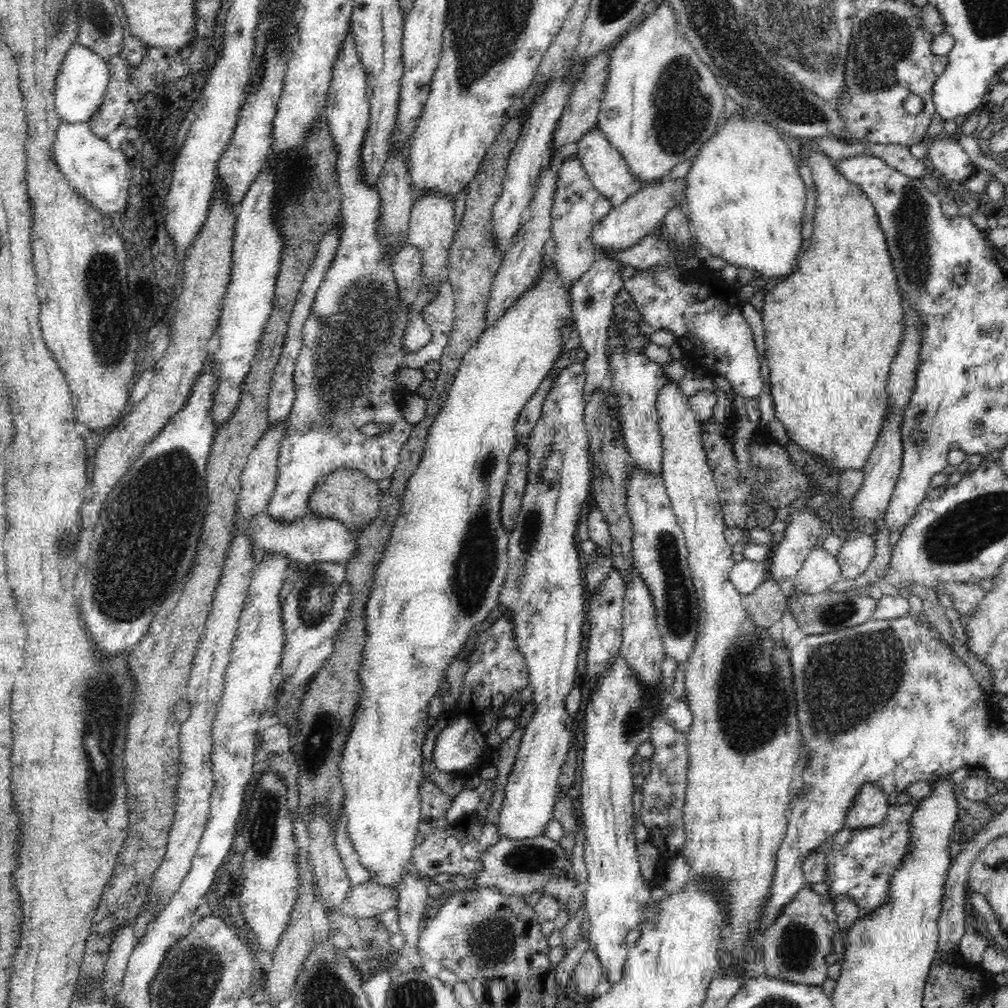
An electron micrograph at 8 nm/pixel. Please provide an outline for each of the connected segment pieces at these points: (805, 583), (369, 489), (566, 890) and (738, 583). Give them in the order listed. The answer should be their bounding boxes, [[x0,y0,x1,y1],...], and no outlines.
[[792,546,841,594],[308,468,383,533],[476,835,584,917],[729,557,768,595]]

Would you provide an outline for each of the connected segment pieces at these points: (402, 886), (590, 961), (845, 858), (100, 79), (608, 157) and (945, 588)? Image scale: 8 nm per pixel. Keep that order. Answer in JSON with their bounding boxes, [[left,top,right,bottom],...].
[[398,873,429,968],[573,950,603,1003],[819,803,916,916],[55,43,109,123],[577,128,660,208],[936,582,986,616]]

